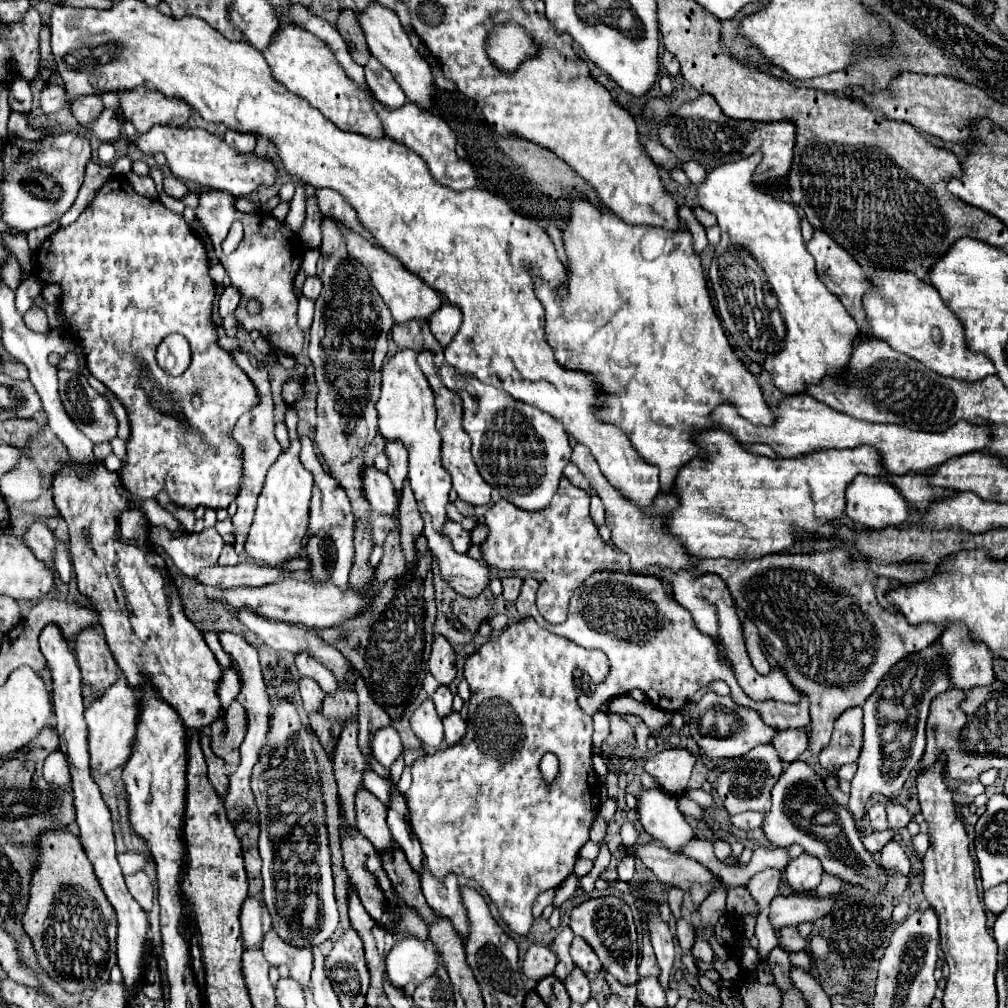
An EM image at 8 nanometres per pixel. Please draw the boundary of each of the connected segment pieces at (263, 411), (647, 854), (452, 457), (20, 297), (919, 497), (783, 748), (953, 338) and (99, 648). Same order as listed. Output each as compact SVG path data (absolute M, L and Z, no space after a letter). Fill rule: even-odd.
M235 350L231 352L231 356L235 358L235 362L247 372L247 376L253 380L253 384L257 386L259 390L259 396L261 396L261 402L251 408L248 412L243 414L239 418L239 422L235 424L235 430L233 430L233 438L237 440L237 444L243 448L243 486L241 486L241 492L237 496L237 512L235 516L231 518L233 520L233 526L235 526L235 534L237 534L237 542L235 542L235 550L237 554L243 552L245 548L245 538L247 538L247 532L249 532L249 526L251 526L251 520L253 520L253 512L255 512L255 500L259 498L259 492L263 488L263 480L267 476L267 468L279 458L279 452L281 446L275 438L275 420L273 420L273 400L271 400L271 390L269 390L269 378L267 378L267 370L263 368L257 368L257 366L251 366L249 358Z
M657 840L645 844L633 844L633 846L619 844L619 850L627 854L633 852L661 882L679 886L683 892L689 890L691 882L709 882L713 878L703 864L683 854L675 856L675 852L663 848L663 844L659 844Z
M421 352L419 354L419 368L421 372L425 374L427 382L431 384L433 388L433 394L435 394L435 408L437 408L437 430L439 434L443 436L443 466L447 468L447 472L451 474L453 478L453 490L457 492L457 496L463 500L463 502L469 502L473 506L483 506L489 502L491 498L491 486L481 478L481 474L477 472L477 466L471 458L471 442L469 442L469 436L465 434L465 430L461 428L461 416L463 416L463 406L461 406L461 398L447 390L441 380L439 380L439 374L435 370L435 364L433 364L433 354L431 352Z
M35 275L29 277L19 286L16 290L15 303L21 314L26 313L32 307L35 297L41 293L42 288L43 283Z
M709 430L709 432L703 432L703 434L697 436L697 444L707 452L707 460L693 458L691 464L687 464L687 466L681 468L681 472L679 472L679 476L677 476L677 480L675 480L675 492L677 492L677 496L679 496L681 504L679 504L679 508L669 516L665 530L667 530L669 534L681 538L681 542L683 542L685 548L687 548L687 552L693 554L693 556L699 556L699 558L741 558L741 560L749 560L749 558L761 558L761 556L767 556L767 554L777 554L777 552L791 550L803 536L817 536L821 524L827 524L827 522L839 518L839 516L845 512L845 506L847 506L847 502L845 502L845 490L847 490L847 486L855 480L855 476L859 476L859 474L867 474L867 476L871 476L871 478L883 476L883 480L887 480L889 484L893 484L893 486L903 494L903 498L905 498L915 510L919 510L921 514L927 512L927 508L929 508L931 502L955 496L955 492L945 490L945 488L933 488L933 486L927 482L927 476L933 474L935 470L929 470L929 472L909 472L909 474L901 474L901 476L897 476L897 474L887 474L887 470L883 468L883 460L879 458L879 454L875 452L875 448L871 448L871 446L859 446L859 448L855 448L855 450L823 450L823 452L813 452L813 454L803 456L803 458L789 458L789 460L787 460L787 458L775 458L775 460L771 460L771 458L767 458L767 456L757 456L757 454L745 452L745 450L741 448L741 444L739 444L729 432L725 432L725 430Z
M787 728L787 730L779 730L775 734L775 740L771 740L771 744L775 746L775 750L783 762L793 762L801 756L801 752L807 750L809 738L805 732L797 730L797 728Z
M877 270L871 278L873 290L863 298L867 310L867 322L875 330L875 336L887 342L891 348L919 360L929 370L957 378L967 382L983 380L985 376L995 374L995 366L991 360L979 356L977 352L967 352L967 344L963 344L963 328L959 328L959 320L947 312L943 300L939 300L939 292L931 284L925 284L911 272L899 270ZM933 328L939 328L943 340L935 344Z
M97 628L81 632L73 650L81 670L81 682L91 686L95 696L101 696L119 678L119 666L111 656L103 632Z

